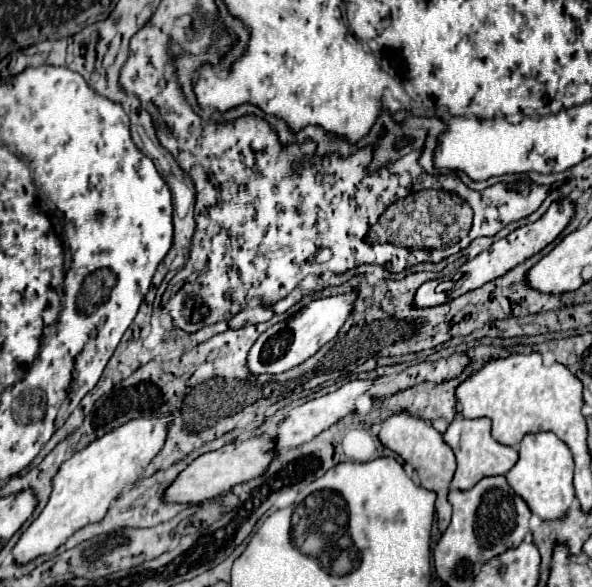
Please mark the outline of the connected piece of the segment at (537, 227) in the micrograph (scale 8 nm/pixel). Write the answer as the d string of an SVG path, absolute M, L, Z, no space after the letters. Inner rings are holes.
M564 199L562 203L552 203L550 209L536 221L536 223L528 223L524 227L518 227L516 231L512 231L508 237L504 239L498 239L494 241L486 251L482 251L478 257L470 259L466 265L458 267L454 273L442 277L442 279L434 279L434 281L426 281L420 285L420 289L416 291L414 295L414 301L412 305L414 307L436 307L436 305L442 305L446 301L452 301L476 287L482 287L484 283L488 281L494 281L498 277L502 277L506 271L510 271L512 267L516 267L518 263L526 261L528 257L536 255L538 251L542 251L546 245L550 245L560 233L562 229L570 223L574 215L574 205L572 201Z

